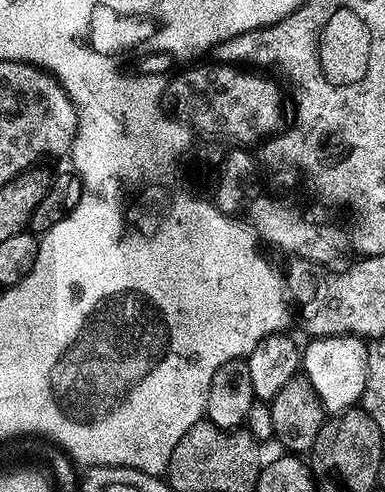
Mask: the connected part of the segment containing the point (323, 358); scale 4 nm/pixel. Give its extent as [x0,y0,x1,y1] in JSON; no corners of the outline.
[302,334,368,416]

